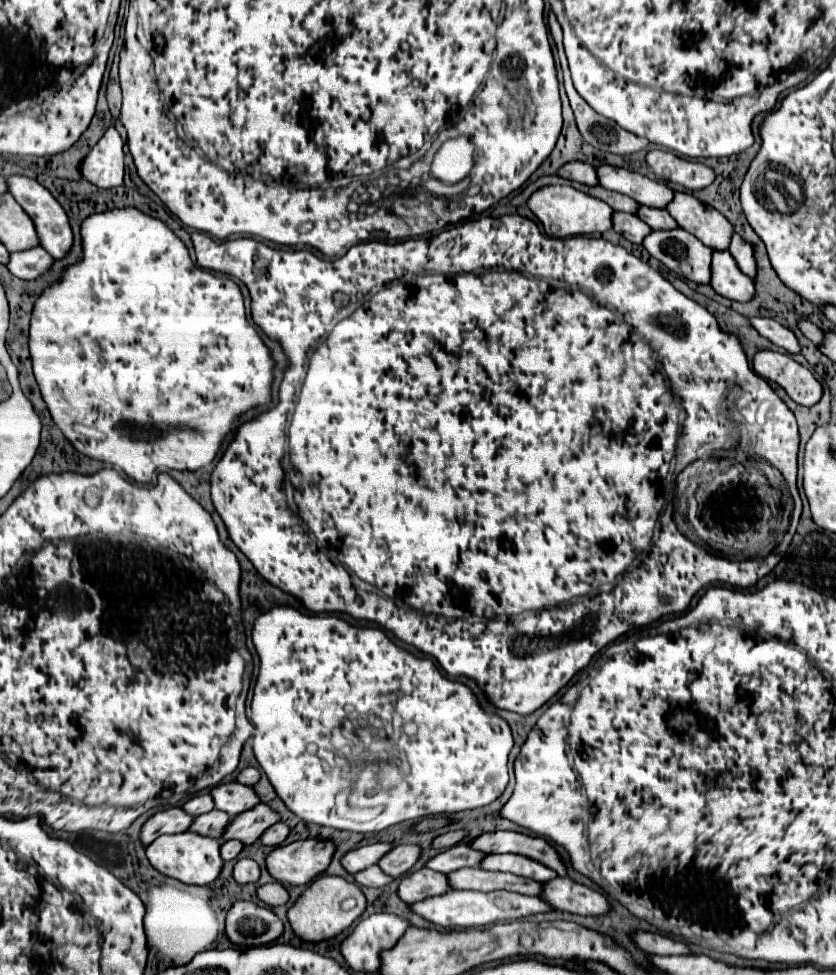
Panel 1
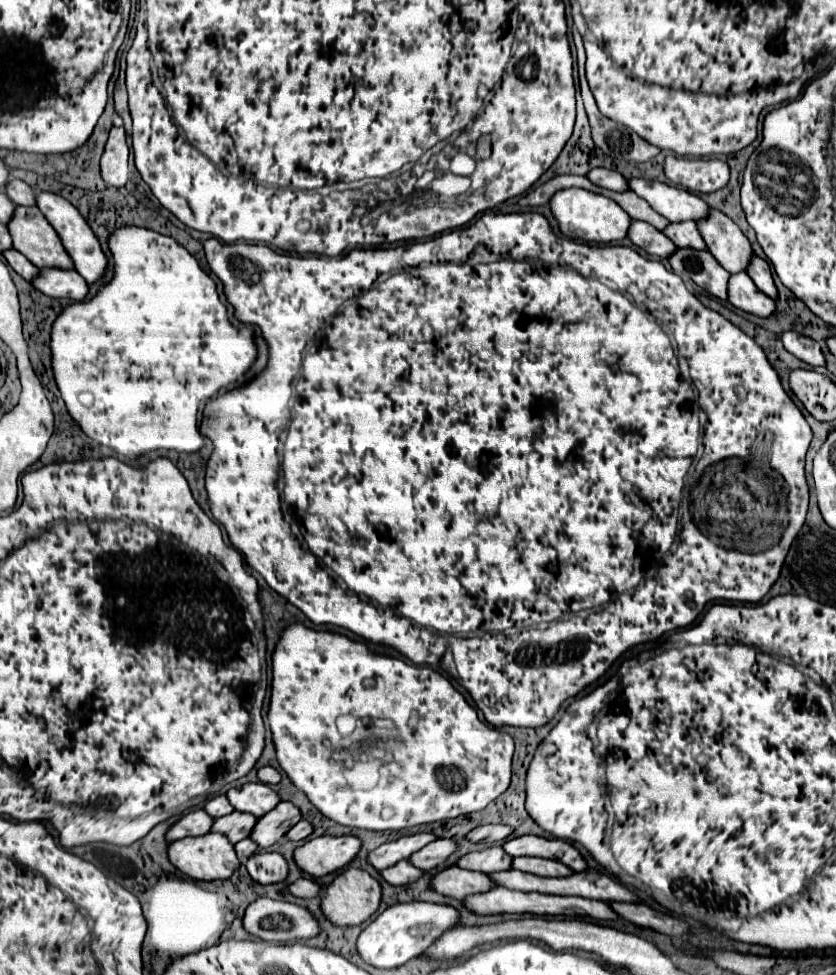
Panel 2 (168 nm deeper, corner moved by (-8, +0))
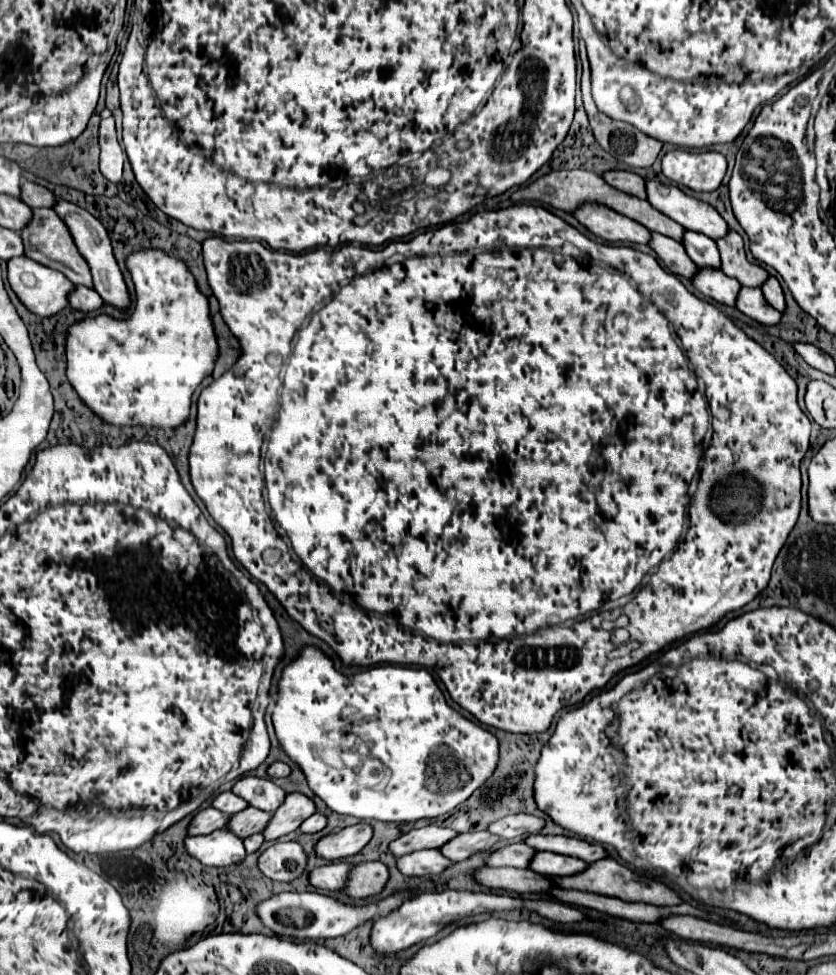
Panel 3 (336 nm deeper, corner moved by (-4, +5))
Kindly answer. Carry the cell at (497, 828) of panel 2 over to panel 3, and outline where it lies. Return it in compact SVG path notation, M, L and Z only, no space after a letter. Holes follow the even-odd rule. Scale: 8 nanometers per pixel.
M519 813L519 815L507 815L503 819L489 823L487 831L501 839L515 839L515 837L527 837L531 833L537 833L543 825L545 825L543 819Z

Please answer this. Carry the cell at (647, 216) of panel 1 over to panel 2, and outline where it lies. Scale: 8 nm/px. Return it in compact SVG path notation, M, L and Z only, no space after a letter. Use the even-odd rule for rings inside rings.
M679 222L679 224L669 224L663 234L673 240L675 246L679 248L693 248L693 250L705 250L705 242L699 234L699 228L695 222Z

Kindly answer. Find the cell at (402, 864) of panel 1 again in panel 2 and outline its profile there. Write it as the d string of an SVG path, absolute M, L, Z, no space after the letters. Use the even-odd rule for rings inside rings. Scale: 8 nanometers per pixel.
M441 838L415 852L409 860L421 870L431 870L437 868L441 862L445 862L455 850L457 850L457 842L453 842L451 838Z

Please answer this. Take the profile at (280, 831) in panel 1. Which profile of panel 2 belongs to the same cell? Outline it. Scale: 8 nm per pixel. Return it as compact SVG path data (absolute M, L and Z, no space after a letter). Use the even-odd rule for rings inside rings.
M301 820L297 822L289 832L287 832L287 840L305 840L309 834L313 832L313 826L307 822L307 820Z

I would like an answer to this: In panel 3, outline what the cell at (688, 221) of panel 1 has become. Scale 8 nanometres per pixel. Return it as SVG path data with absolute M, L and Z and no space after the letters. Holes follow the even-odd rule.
M729 229L727 235L715 239L715 245L719 249L721 271L725 275L735 277L741 285L747 285L747 287L761 287L763 285L763 281L767 279L769 273L763 267L759 267L757 263L747 261L743 239L737 231Z

